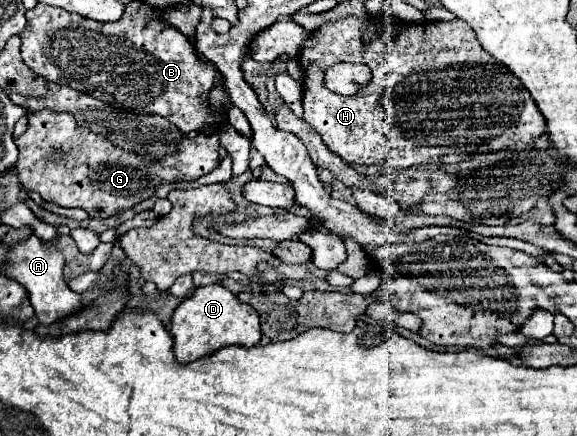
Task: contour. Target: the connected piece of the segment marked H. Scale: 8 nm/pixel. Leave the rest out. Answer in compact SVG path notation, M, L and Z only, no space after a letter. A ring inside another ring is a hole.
M395 16L385 18L385 22L387 22L387 24L383 24L381 36L375 36L369 44L361 42L359 32L361 32L363 22L361 22L359 18L345 18L345 20L339 20L339 22L333 22L333 24L325 24L325 26L321 26L317 32L311 34L309 42L305 44L305 50L303 50L301 56L299 56L299 62L301 62L301 66L303 66L305 74L307 74L307 82L303 84L303 88L305 88L305 90L303 90L303 108L305 108L303 120L307 120L307 122L321 134L325 146L327 146L333 154L337 154L343 162L347 162L347 164L367 164L367 166L379 164L379 166L393 166L393 168L413 168L413 166L423 166L423 164L431 164L431 162L439 162L439 164L457 164L457 162L468 160L479 155L473 154L471 150L459 152L459 148L463 148L461 144L483 142L485 146L491 148L491 152L501 152L501 150L509 150L509 148L513 148L513 146L517 146L517 144L531 144L531 142L535 142L541 134L545 134L545 118L543 118L541 112L537 110L537 106L535 106L531 94L523 88L523 84L519 82L519 78L517 78L513 72L509 72L503 64L499 64L491 54L487 54L487 52L481 48L479 40L475 38L475 32L473 32L463 20L455 20L455 22L423 22L423 24L411 24L411 26L403 24L397 32L395 32L395 26L391 24L391 22L397 22ZM329 62L361 62L361 64L367 64L367 66L371 68L371 74L373 74L373 76L371 76L371 82L369 82L363 90L359 90L355 96L339 96L339 94L327 90L327 88L325 88L325 82L323 82L323 74L325 74L325 70L329 68ZM447 140L449 140L449 142L451 142L451 140L459 140L459 144L453 144L451 148L445 148L445 150L449 150L449 152L441 150L443 154L441 154L441 156L435 156L435 148L431 148L431 146L433 146L431 142L447 142Z

